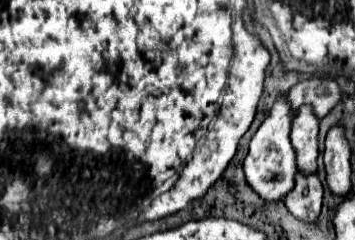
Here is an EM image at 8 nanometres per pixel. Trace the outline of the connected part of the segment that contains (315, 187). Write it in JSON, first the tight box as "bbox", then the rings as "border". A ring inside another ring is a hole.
{"bbox":[285,175,323,223],"border":[[[297,175],[293,191],[289,191],[285,197],[285,205],[289,213],[299,221],[315,223],[321,213],[321,203],[323,203],[323,185],[319,177]]]}

